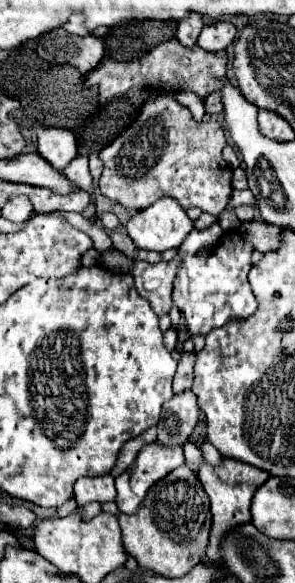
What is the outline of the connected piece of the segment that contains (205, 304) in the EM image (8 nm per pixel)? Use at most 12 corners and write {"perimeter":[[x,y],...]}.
{"perimeter":[[228,233],[184,257],[172,301],[190,335],[206,335],[258,303],[252,245]]}

